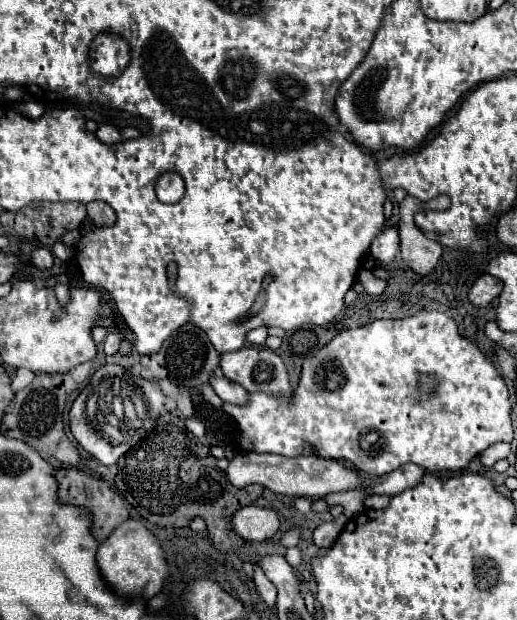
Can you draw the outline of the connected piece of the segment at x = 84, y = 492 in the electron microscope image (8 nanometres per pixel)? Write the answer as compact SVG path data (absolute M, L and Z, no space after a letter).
M59 469L53 475L57 479L57 495L59 495L59 503L63 505L75 505L75 507L83 507L89 515L91 515L91 533L97 541L107 539L107 535L123 521L129 519L129 511L121 499L119 493L115 493L103 479L95 479L87 473L75 471L75 469Z

